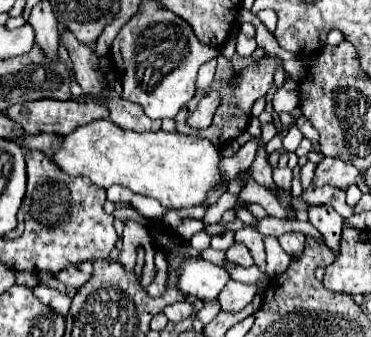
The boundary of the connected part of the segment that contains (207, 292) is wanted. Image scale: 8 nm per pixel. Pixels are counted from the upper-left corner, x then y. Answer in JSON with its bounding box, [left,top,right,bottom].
[177,258,229,300]

